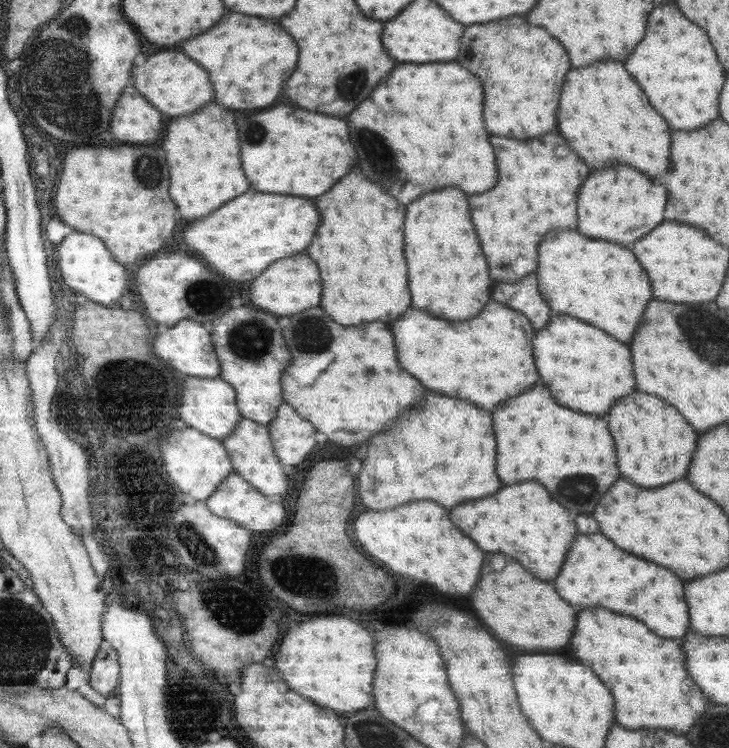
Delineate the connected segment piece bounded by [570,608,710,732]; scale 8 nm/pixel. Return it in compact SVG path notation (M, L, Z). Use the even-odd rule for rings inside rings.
M592 608L578 612L574 640L570 640L570 646L576 648L570 648L570 652L578 660L586 660L610 684L618 724L634 730L670 728L684 732L704 714L710 702L685 668L682 645L682 638L662 640L634 618L614 614L606 608Z

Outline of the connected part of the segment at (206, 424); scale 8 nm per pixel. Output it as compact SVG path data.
M219 376L214 378L188 377L184 380L182 400L178 414L186 426L198 429L208 436L221 441L233 433L237 422L241 421L240 409L237 407L236 389L229 381L222 380Z

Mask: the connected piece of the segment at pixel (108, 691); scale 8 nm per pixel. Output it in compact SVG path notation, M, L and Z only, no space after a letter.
M106 641L97 650L90 670L90 686L104 697L110 697L119 688L119 656Z

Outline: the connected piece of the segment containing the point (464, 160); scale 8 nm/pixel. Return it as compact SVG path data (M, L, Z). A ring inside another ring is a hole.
M438 62L438 64L398 64L394 72L390 72L390 104L398 116L404 118L386 118L386 120L366 120L362 118L364 108L356 108L348 116L350 136L354 136L354 148L358 148L360 162L372 162L382 170L382 174L390 174L390 192L402 200L402 204L410 204L418 196L444 188L456 186L470 194L482 194L494 188L498 170L494 160L494 148L488 142L490 134L484 130L482 106L484 106L484 90L482 82L476 74L470 74L458 62Z

